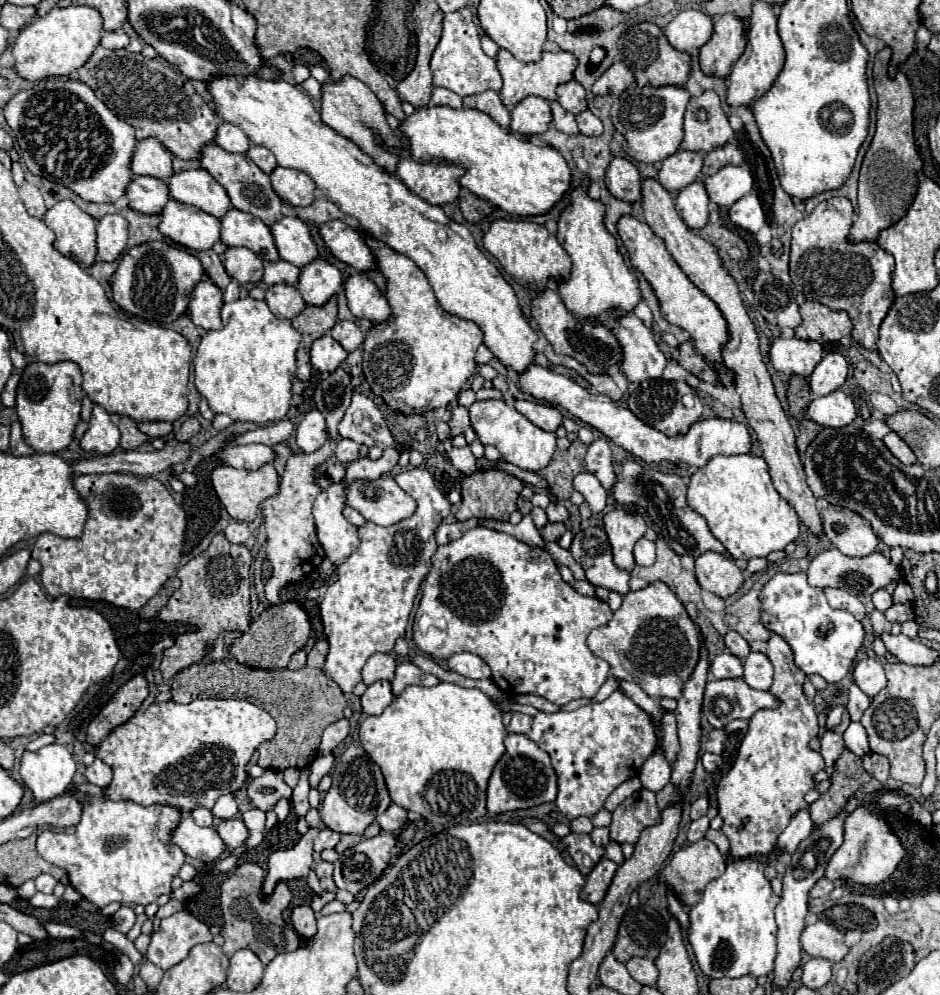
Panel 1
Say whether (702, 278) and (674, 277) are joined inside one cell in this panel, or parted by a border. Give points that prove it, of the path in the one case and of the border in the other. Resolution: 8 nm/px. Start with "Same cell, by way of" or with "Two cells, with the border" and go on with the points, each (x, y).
Two cells, with the border (667, 251), (677, 262), (677, 265), (681, 267), (683, 273), (693, 282), (693, 285), (715, 303)

